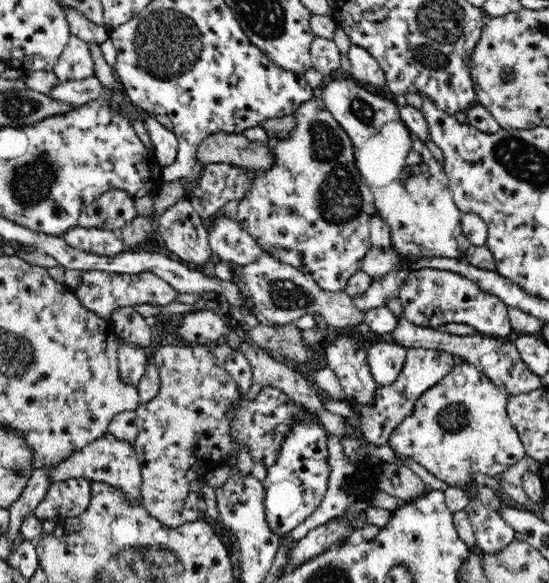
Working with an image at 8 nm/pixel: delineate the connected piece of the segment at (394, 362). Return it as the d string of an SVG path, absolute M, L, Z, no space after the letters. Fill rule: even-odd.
M383 337L368 343L369 367L377 384L392 383L400 375L407 357L407 348Z

